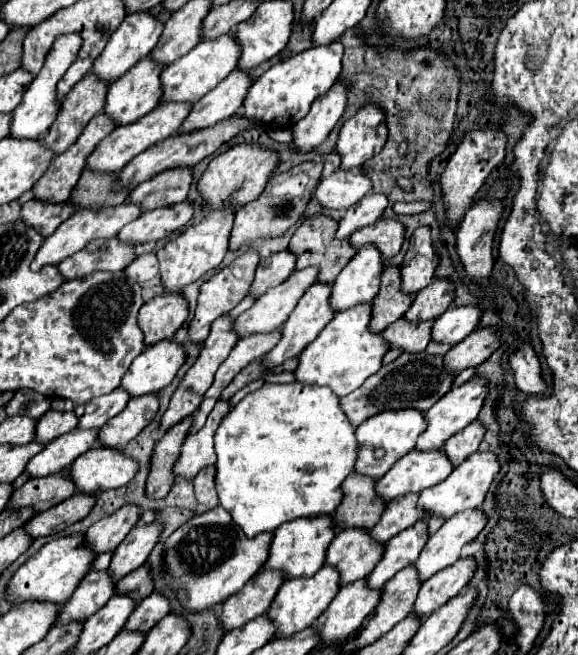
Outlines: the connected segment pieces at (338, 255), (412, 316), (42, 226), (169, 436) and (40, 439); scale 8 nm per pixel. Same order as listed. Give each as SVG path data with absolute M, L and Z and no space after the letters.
M312 215L312 217L304 219L304 223L298 227L294 237L290 239L290 247L288 247L288 251L296 257L294 271L302 271L302 269L314 265L314 267L318 267L318 279L316 279L318 283L328 283L328 285L334 283L338 273L344 269L344 265L356 253L356 249L352 249L352 245L348 243L348 239L336 241L336 237L334 237L336 227L338 227L338 223L326 215Z
M436 279L422 291L414 295L412 307L404 313L406 321L434 321L438 319L452 303L454 287L446 279Z
M34 199L22 205L20 219L28 225L34 227L44 239L50 237L62 221L66 221L72 215L72 207L68 203L56 203L56 205L46 205L46 203L36 203Z
M190 417L182 419L180 425L170 427L164 437L156 443L152 459L150 459L150 475L146 481L146 497L148 499L164 499L168 495L168 491L174 485L172 479L172 465L176 463L178 455L180 455L180 447L186 439L188 433L188 423Z
M48 411L36 423L36 443L46 445L46 443L54 441L56 437L72 431L76 427L76 423L78 423L78 419L74 413Z

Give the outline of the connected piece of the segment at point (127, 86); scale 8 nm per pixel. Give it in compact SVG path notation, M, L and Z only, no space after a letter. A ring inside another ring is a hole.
M148 55L124 79L108 87L102 113L116 125L130 125L150 113L158 105L156 99L160 99L160 71L152 67L152 57Z

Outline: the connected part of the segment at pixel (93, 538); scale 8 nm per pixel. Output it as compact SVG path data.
M120 507L116 513L100 519L86 531L86 545L94 551L94 555L114 551L136 525L138 513L140 509L136 507Z

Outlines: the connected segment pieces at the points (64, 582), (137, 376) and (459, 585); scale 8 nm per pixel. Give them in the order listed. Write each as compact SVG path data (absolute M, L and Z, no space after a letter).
M70 535L70 537L60 537L54 541L48 541L34 557L30 557L8 581L6 591L4 591L4 601L8 605L18 605L26 601L46 601L54 605L62 605L80 579L88 573L88 567L92 563L94 555L84 547L84 535Z
M164 339L152 347L146 347L130 365L128 373L122 377L120 389L132 397L158 393L164 389L184 363L182 345L172 339Z
M458 559L454 565L438 571L428 581L422 583L418 599L414 603L414 615L420 619L430 617L438 607L456 597L472 579L476 569L474 559Z

